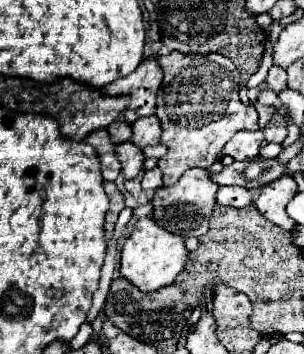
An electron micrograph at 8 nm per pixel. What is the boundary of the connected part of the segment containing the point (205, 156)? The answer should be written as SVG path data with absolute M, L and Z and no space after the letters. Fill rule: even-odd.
M170 52L166 56L160 56L160 66L164 70L164 82L162 82L160 90L158 90L156 116L162 122L162 130L164 130L162 132L162 144L168 146L168 154L158 160L158 168L164 174L162 184L170 186L186 170L190 170L194 166L198 166L198 168L212 166L220 158L226 142L238 130L258 130L258 112L254 110L254 106L246 106L240 100L238 92L240 92L242 76L240 76L238 68L232 64L232 60L222 56L222 54L182 54L182 52ZM188 84L190 84L192 92L184 92L188 88Z

